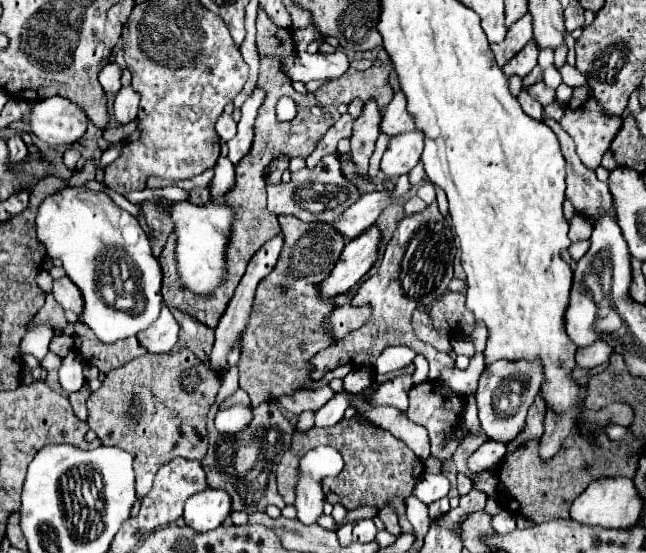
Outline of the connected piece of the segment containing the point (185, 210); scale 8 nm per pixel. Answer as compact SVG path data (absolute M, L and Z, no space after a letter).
M164 197L156 199L156 207L174 221L176 233L176 267L182 287L188 287L194 295L212 295L220 283L226 281L226 251L230 245L230 231L234 223L234 207L230 205L194 205L188 201L170 201Z

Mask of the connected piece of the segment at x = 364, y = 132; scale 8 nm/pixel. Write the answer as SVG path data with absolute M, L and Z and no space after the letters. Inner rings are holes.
M366 103L362 115L354 121L354 133L350 137L352 141L352 161L358 167L360 175L366 175L368 171L368 159L374 153L376 139L380 135L378 123L382 119L382 111L378 111L378 103Z

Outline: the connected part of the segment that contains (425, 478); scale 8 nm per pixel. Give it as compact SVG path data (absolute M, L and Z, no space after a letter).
M423 473L418 478L418 483L416 483L412 495L418 497L422 503L430 505L430 503L446 497L448 489L450 489L450 483L448 483L444 474Z

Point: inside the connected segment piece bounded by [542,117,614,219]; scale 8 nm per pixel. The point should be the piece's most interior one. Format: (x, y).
(588, 194)

